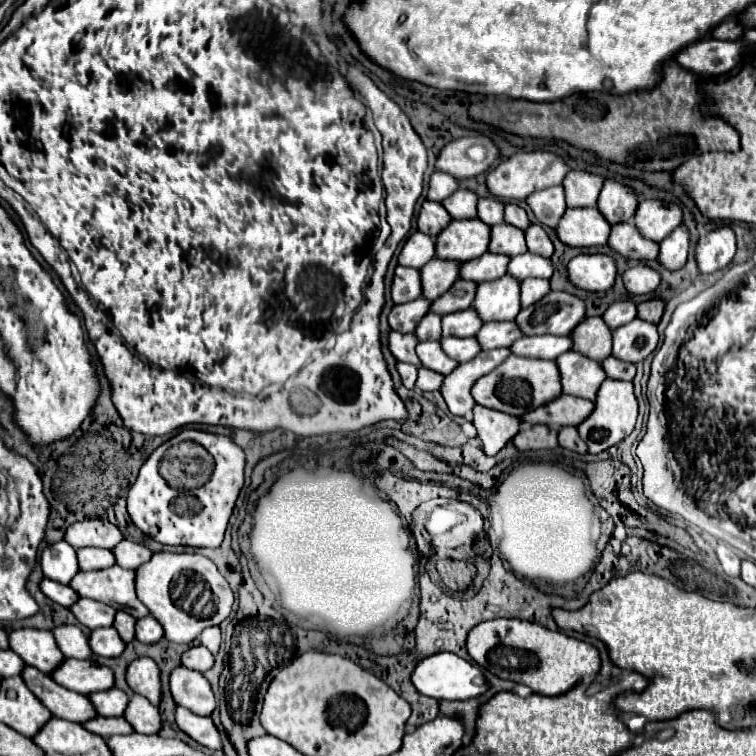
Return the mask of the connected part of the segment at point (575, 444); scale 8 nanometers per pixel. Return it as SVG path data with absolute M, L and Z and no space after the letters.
M565 426L565 428L559 430L559 446L567 448L567 450L573 450L577 454L587 452L587 444L581 440L577 428L573 428L573 426Z

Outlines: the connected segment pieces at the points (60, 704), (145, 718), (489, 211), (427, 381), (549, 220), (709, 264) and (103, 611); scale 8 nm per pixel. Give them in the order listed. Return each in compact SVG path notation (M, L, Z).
M25 664L21 678L25 680L27 688L49 708L53 716L77 724L83 724L85 720L91 720L95 716L87 696L59 686L57 682L53 682L51 676L43 674L41 670Z
M133 696L123 712L123 718L133 726L135 732L139 734L157 734L161 730L161 718L159 710L149 704L143 696Z
M481 198L477 204L477 218L483 224L489 224L489 226L501 224L503 222L501 212L503 212L503 204L495 198Z
M419 368L419 376L417 376L417 380L415 380L415 388L421 390L421 392L439 390L439 388L441 388L441 380L443 380L441 374L429 372L429 370L425 370L425 368Z
M553 186L553 188L545 188L541 192L535 192L525 202L533 210L535 220L545 228L555 228L557 222L561 220L563 212L567 210L561 186Z
M723 226L699 236L695 246L695 262L701 274L711 274L725 268L735 256L735 234L731 228Z
M79 598L73 606L71 606L73 616L87 628L101 628L101 626L111 626L113 624L113 616L115 616L115 608L101 604L101 602L93 602L89 598Z

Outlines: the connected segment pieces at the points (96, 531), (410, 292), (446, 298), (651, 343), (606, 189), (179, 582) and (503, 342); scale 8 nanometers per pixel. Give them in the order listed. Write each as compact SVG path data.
M83 520L67 528L65 542L69 542L75 550L83 546L97 546L97 548L113 548L123 540L123 534L117 526L105 520Z
M397 266L393 284L391 284L391 298L395 304L405 304L417 300L421 296L421 276L415 268Z
M457 280L443 296L439 296L437 300L431 302L429 312L445 316L451 312L459 312L459 310L467 310L473 304L473 296L475 296L477 286L469 280Z
M633 320L613 330L613 356L623 362L643 362L659 342L657 326L645 320Z
M605 180L603 190L597 198L597 210L605 216L605 220L609 224L631 222L631 218L637 210L637 204L639 204L639 200L637 200L635 192L615 180Z
M153 554L149 562L135 570L135 590L151 616L163 626L165 638L177 644L191 644L209 624L219 626L231 614L235 600L217 566L199 554Z
M489 322L481 326L475 338L481 350L509 348L517 338L521 338L521 332L517 332L517 324L513 322Z

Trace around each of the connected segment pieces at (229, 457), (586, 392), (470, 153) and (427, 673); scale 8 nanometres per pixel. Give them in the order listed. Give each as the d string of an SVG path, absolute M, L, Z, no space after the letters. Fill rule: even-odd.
M185 428L179 434L175 434L171 440L163 442L141 466L137 482L131 486L131 490L127 494L127 512L133 520L133 524L143 534L149 534L149 528L157 526L159 532L153 536L153 540L157 540L161 544L217 548L223 542L223 534L225 534L227 522L229 522L233 506L235 506L235 498L239 496L239 490L245 482L243 468L245 468L245 454L231 438L195 430L195 428ZM183 440L193 440L193 442L201 444L215 458L215 472L213 472L211 480L205 486L189 492L191 496L195 496L199 500L197 506L193 506L193 504L183 506L185 504L183 498L187 498L187 492L177 492L175 488L169 488L169 484L165 480L161 480L161 476L157 474L157 464L159 464L163 452ZM185 508L187 508L187 512L185 512Z
M565 352L555 358L563 394L595 400L597 388L607 378L605 372L601 372L599 362L593 362L577 352Z
M485 134L465 136L459 140L451 140L441 150L435 168L451 174L457 180L463 180L487 172L495 164L497 156L497 146Z
M437 652L437 654L431 654L423 660L419 660L411 674L411 682L417 688L417 692L431 696L435 700L469 700L469 698L483 694L489 688L479 666L473 666L471 662L459 658L457 654L451 654L451 652Z

